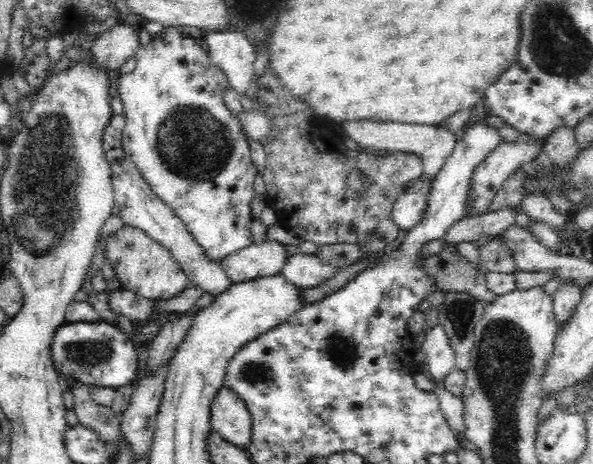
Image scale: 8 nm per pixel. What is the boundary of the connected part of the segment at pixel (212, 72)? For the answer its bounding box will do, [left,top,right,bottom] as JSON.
[118,27,256,261]

